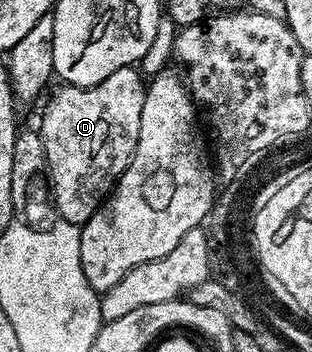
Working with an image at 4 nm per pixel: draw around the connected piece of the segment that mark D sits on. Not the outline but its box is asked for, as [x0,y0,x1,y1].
[38,67,146,226]

